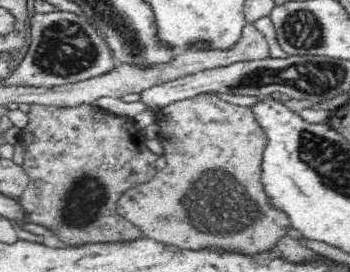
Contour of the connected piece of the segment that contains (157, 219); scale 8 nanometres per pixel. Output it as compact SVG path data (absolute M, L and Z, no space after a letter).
M203 93L157 108L154 120L159 127L158 138L162 141L164 147L163 154L166 156L166 166L156 172L151 179L143 184L139 183L131 187L121 196L121 200L117 204L117 212L125 218L126 222L131 221L140 228L141 234L145 234L145 236L149 236L149 238L153 238L157 242L175 244L175 246L187 248L187 250L197 250L197 248L205 248L205 246L221 246L221 248L235 248L235 250L245 252L245 254L253 254L253 252L261 252L261 250L271 248L281 235L286 234L286 230L289 228L288 218L282 212L273 210L270 207L271 202L268 202L260 181L262 152L267 141L265 141L265 135L263 135L263 131L257 124L256 118L253 118L250 107L231 104L214 95L205 95Z

